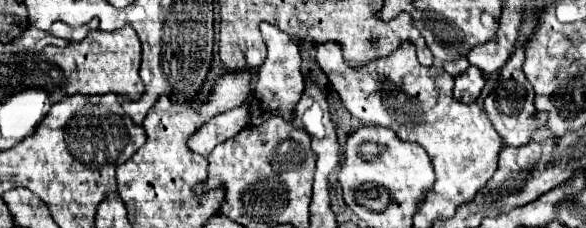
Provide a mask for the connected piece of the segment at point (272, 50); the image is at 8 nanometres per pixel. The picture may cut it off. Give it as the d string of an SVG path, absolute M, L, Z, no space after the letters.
M263 21L259 25L263 41L267 45L267 59L259 67L259 81L255 85L255 99L251 103L251 125L261 125L273 115L281 115L285 121L291 121L293 107L303 93L303 73L301 73L301 55L297 45L287 33L279 27Z

